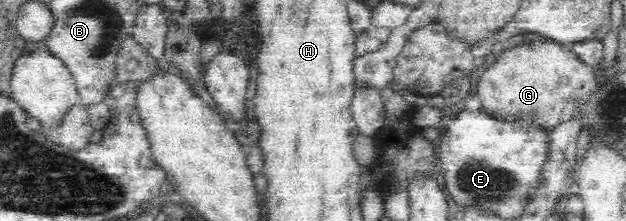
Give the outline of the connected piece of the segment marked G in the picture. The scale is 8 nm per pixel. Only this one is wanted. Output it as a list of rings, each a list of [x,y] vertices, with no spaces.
[[[534,42],[530,46],[500,48],[492,58],[496,62],[488,62],[487,69],[479,77],[475,94],[480,100],[480,108],[496,122],[523,122],[535,126],[537,130],[549,132],[555,126],[573,120],[575,104],[587,97],[597,86],[593,67],[580,62],[569,46],[560,43]]]

